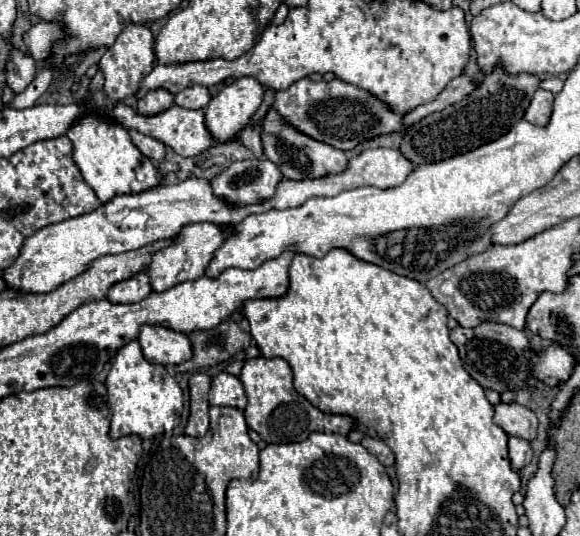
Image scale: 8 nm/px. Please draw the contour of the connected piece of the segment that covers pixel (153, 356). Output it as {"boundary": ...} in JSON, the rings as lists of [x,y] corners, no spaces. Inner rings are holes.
{"boundary":[[[143,326],[139,334],[143,356],[161,366],[177,366],[193,358],[193,344],[187,334],[169,330],[165,326]]]}

